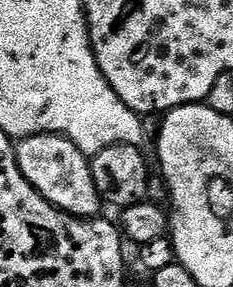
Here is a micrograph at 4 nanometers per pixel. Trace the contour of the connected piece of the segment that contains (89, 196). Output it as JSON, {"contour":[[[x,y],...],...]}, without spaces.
{"contour":[[[32,135],[20,140],[16,148],[23,177],[52,207],[83,220],[102,214],[103,200],[99,189],[95,189],[95,177],[91,177],[90,156],[83,154],[73,142],[62,135]]]}

